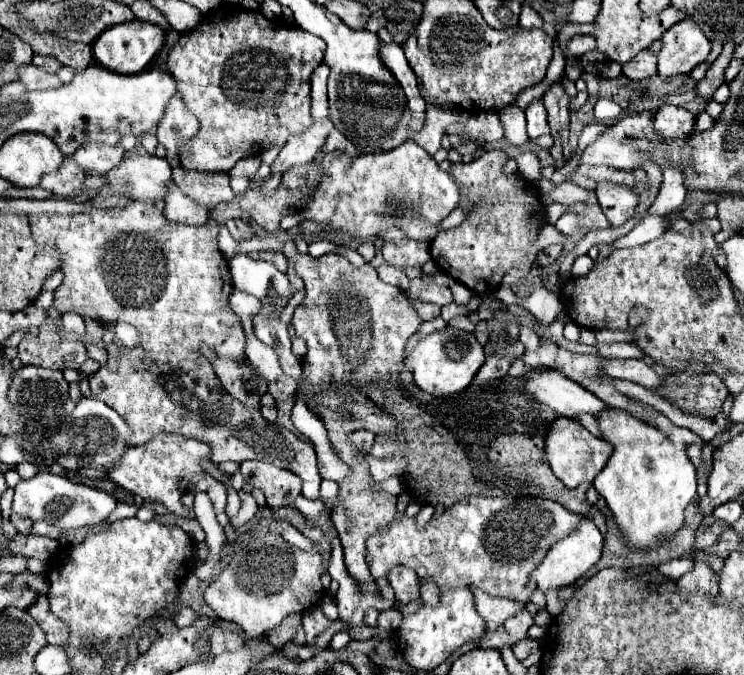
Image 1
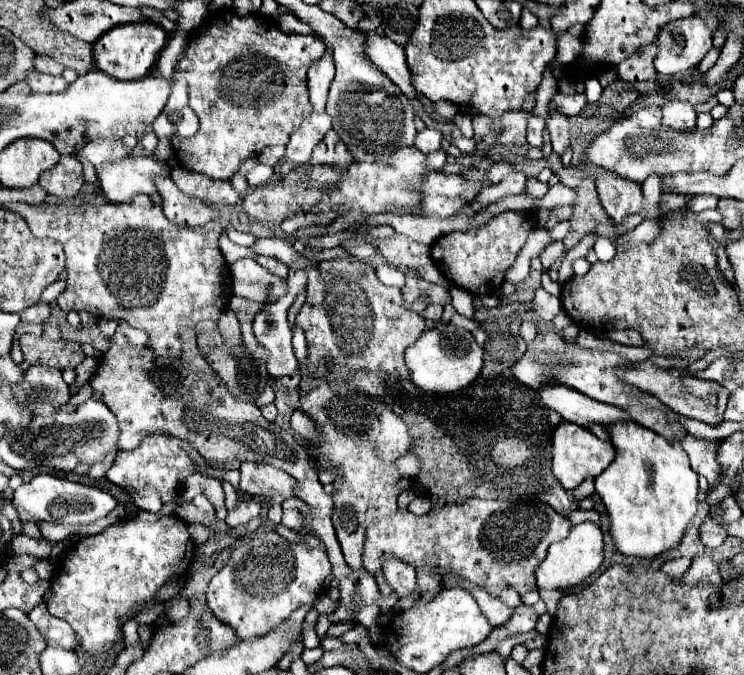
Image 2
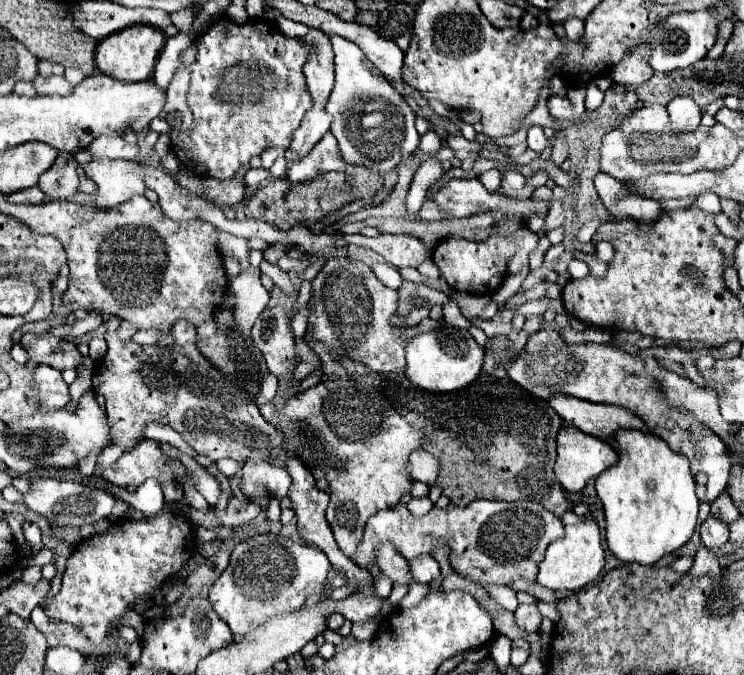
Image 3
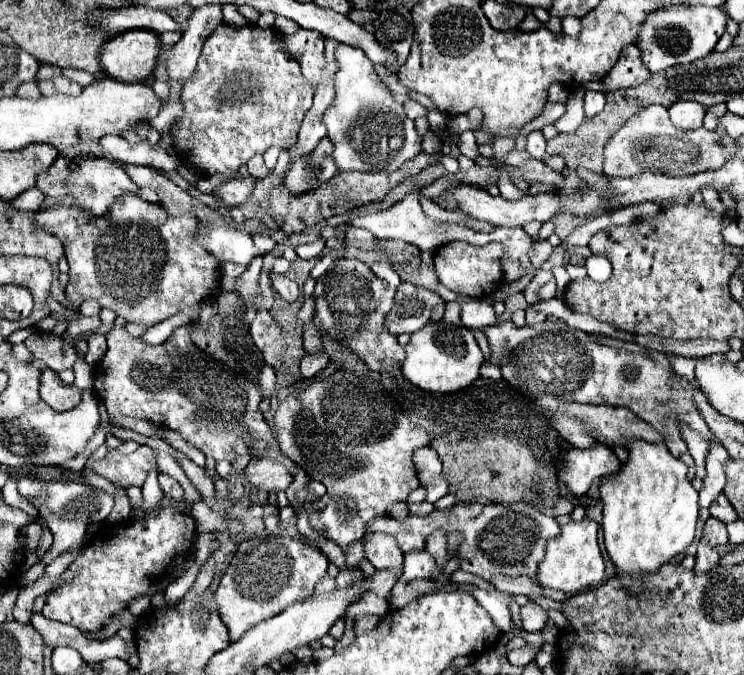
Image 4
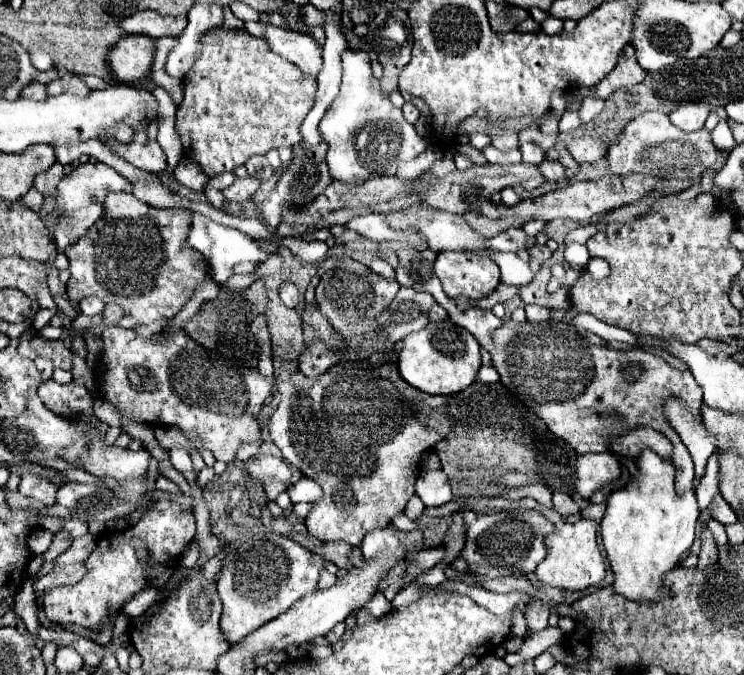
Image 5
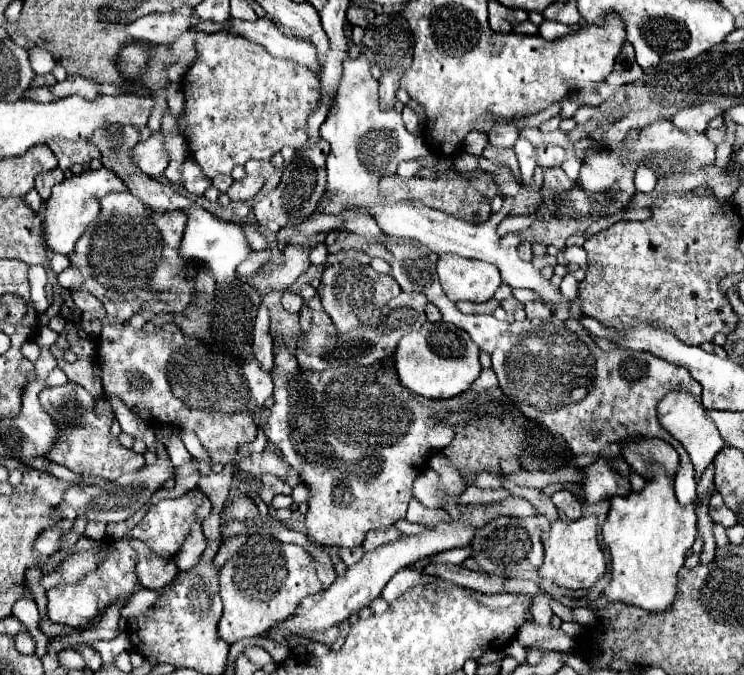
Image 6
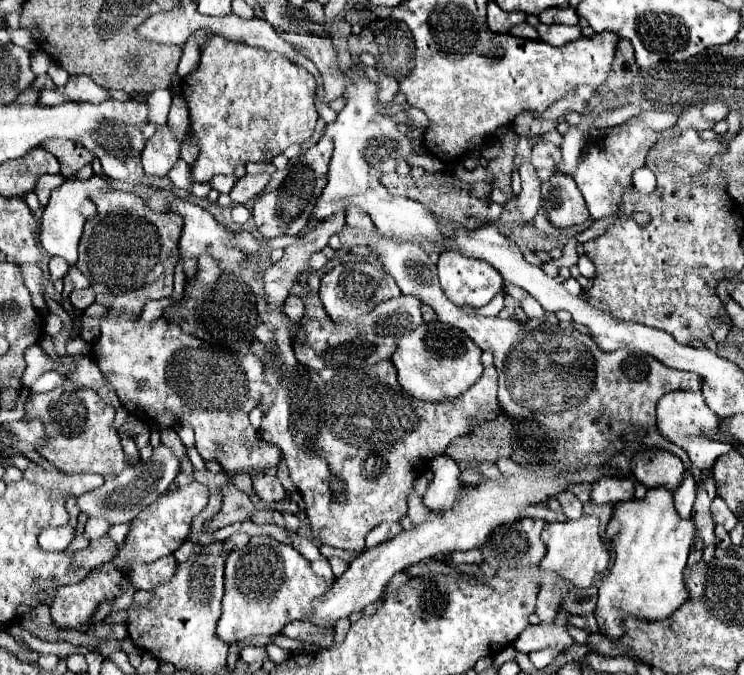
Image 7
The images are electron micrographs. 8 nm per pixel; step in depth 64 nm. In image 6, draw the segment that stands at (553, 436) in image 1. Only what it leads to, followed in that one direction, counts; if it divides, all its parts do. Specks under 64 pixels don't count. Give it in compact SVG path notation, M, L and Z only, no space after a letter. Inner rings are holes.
M598 460L592 466L588 466L584 478L584 492L588 504L598 504L602 500L610 500L614 496L628 496L632 492L630 482L616 474L606 460Z

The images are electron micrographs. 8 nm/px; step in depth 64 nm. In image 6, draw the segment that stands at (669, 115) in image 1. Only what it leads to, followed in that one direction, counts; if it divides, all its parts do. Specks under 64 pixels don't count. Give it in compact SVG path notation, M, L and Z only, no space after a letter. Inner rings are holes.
M700 104L678 110L678 114L672 118L672 124L680 130L696 130L704 132L708 128L708 122L716 116L722 116L724 110L716 104Z

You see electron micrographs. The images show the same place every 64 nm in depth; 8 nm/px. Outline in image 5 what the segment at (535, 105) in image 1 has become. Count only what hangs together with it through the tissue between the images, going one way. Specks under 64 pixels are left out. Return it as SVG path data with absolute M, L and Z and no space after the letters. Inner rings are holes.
M532 142L520 144L520 152L522 152L522 164L526 166L538 166L544 160L544 150Z

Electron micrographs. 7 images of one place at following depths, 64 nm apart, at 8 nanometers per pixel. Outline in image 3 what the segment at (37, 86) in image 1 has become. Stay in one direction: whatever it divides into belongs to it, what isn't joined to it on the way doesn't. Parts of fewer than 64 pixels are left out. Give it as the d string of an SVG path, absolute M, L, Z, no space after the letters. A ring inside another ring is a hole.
M36 76L32 84L38 90L38 94L60 94L60 96L68 96L68 94L74 92L74 86L64 76L50 76L50 78Z

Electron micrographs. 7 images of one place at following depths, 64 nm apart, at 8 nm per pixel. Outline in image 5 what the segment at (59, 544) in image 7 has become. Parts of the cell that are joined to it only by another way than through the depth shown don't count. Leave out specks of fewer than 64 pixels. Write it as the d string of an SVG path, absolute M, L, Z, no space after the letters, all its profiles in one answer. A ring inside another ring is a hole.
M42 530L42 534L32 536L28 540L28 546L32 548L32 554L44 554L50 548L52 538L54 538L54 532L50 532L50 530Z

